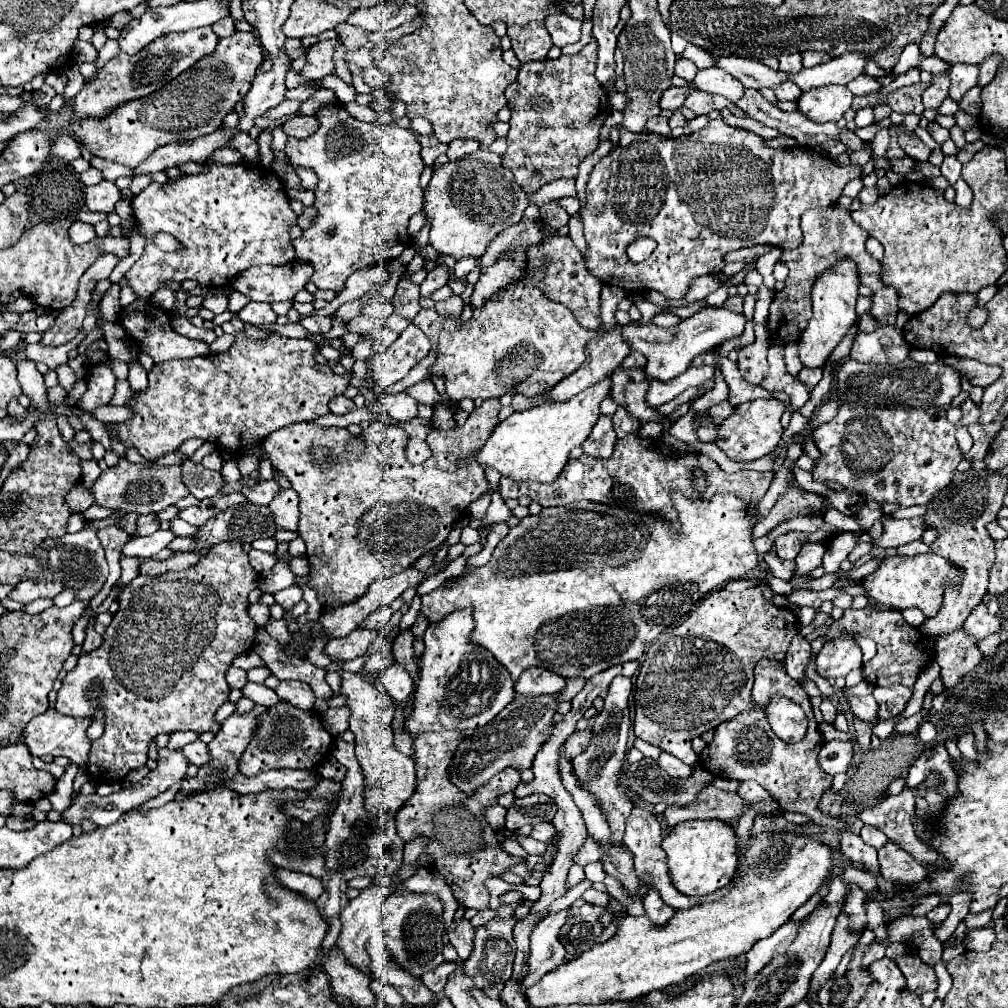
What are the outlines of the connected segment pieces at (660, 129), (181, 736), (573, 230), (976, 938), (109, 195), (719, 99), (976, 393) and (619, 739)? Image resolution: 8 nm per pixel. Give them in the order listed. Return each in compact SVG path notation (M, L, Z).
M653 116L653 118L649 118L647 124L645 124L645 128L651 130L651 132L657 132L657 134L663 134L663 136L669 136L669 134L671 134L669 124L667 124L667 118L663 118L663 116Z
M193 730L173 732L173 734L169 736L169 744L167 744L167 748L171 748L171 750L181 750L185 744L189 744L189 742L193 742L193 740L197 740L197 738L199 738L199 734L193 732Z
M579 214L571 216L571 220L569 220L569 238L573 240L575 248L577 248L581 254L585 254L587 250L585 250L585 246L581 244L581 242L583 242L583 224L581 224L577 218L579 218Z
M991 926L977 928L977 930L967 930L967 934L965 934L965 944L967 944L969 950L987 952L993 942L995 942L995 932L993 932Z
M101 180L95 186L85 188L85 204L93 212L113 212L115 204L121 200L121 192L113 182Z
M699 90L689 92L689 96L685 98L685 104L683 106L691 108L695 114L709 114L711 110L729 108L731 113L736 117L742 118L745 115L744 110L737 108L725 96L715 96L715 94L707 94L707 92L699 92Z
M961 378L963 382L961 382L961 388L963 388L963 391L966 391L969 393L969 397L978 404L981 403L984 389L981 387L973 386L969 383L969 380L965 380L965 378Z
M617 676L613 678L609 690L607 690L607 698L605 698L605 706L599 712L599 716L593 720L593 740L589 744L589 748L573 758L573 766L575 766L575 774L581 780L581 786L587 788L597 802L601 804L609 828L613 832L613 842L621 842L623 840L623 832L625 832L625 820L633 810L633 804L629 802L627 790L625 788L617 788L617 778L621 774L623 768L623 760L627 754L627 736L629 736L629 694L631 694L631 680L627 676Z

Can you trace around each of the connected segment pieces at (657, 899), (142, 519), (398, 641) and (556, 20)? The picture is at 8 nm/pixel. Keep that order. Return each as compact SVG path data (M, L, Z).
M647 892L645 894L645 898L643 898L643 908L645 908L645 916L649 918L649 920L653 920L653 924L665 924L665 920L669 920L669 916L673 916L673 908L669 908L663 900L661 900L661 896L659 896L659 892Z
M149 512L137 518L137 536L151 536L155 530L159 530L161 522L157 520L157 512Z
M407 628L407 630L401 630L399 636L395 638L395 644L393 644L393 656L395 656L395 662L401 664L409 676L413 678L413 682L417 684L417 676L419 676L419 658L415 658L415 636L413 632Z
M553 14L545 20L545 28L549 30L553 44L563 48L567 44L575 44L581 38L581 20L569 18L567 14Z

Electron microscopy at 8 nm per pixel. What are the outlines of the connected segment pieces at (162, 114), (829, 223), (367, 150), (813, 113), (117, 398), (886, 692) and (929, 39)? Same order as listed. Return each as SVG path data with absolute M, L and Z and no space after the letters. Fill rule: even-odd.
M235 30L231 36L219 40L213 54L197 60L193 68L165 84L165 88L153 92L153 96L127 102L103 120L81 120L73 126L77 136L95 156L135 168L163 144L213 134L221 126L223 118L235 110L235 104L245 98L263 60L265 50L259 42L257 30Z
M829 206L829 208L815 208L805 212L803 216L803 244L795 250L783 250L781 262L789 268L789 276L785 280L785 290L775 294L771 308L769 308L769 332L773 340L787 342L787 340L799 340L801 332L805 330L805 324L811 318L811 286L815 278L833 266L835 258L847 256L857 262L859 274L861 274L861 284L871 286L871 290L883 288L881 280L881 264L865 252L865 240L869 234L851 218L851 210L843 210L839 206Z
M343 104L323 106L315 118L319 120L317 132L303 140L289 138L285 148L293 164L311 168L319 176L319 184L315 188L315 208L319 210L319 218L315 218L315 224L305 230L301 238L293 240L293 246L297 260L315 266L311 282L317 288L339 292L355 270L375 266L383 260L395 260L409 246L407 222L413 214L423 210L423 190L419 186L419 176L425 164L421 160L421 146L409 130L375 122L359 122L345 110Z
M831 84L829 88L813 88L803 92L801 100L797 100L797 106L815 122L837 122L851 108L851 102L853 94L847 86Z
M117 380L117 386L115 386L115 394L111 398L111 406L125 406L131 398L131 386L127 380Z
M895 684L891 688L875 688L875 700L879 704L879 718L893 718L903 712L907 702L913 696L913 688L905 688L903 684Z
M931 24L931 30L929 30L929 34L923 38L923 42L919 44L919 48L921 48L921 52L925 54L925 56L931 56L933 54L933 42L935 42L935 36L937 36L937 30L941 28L943 24Z

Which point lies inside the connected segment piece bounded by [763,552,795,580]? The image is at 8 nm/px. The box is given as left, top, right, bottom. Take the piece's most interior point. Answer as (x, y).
(784, 570)

